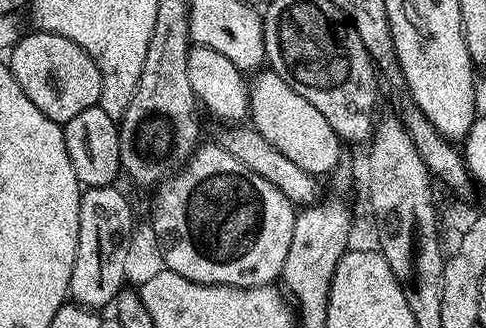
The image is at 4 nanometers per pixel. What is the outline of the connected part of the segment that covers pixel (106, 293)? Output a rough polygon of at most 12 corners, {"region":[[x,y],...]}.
{"region":[[118,186],[79,197],[70,298],[114,304],[131,203]]}

